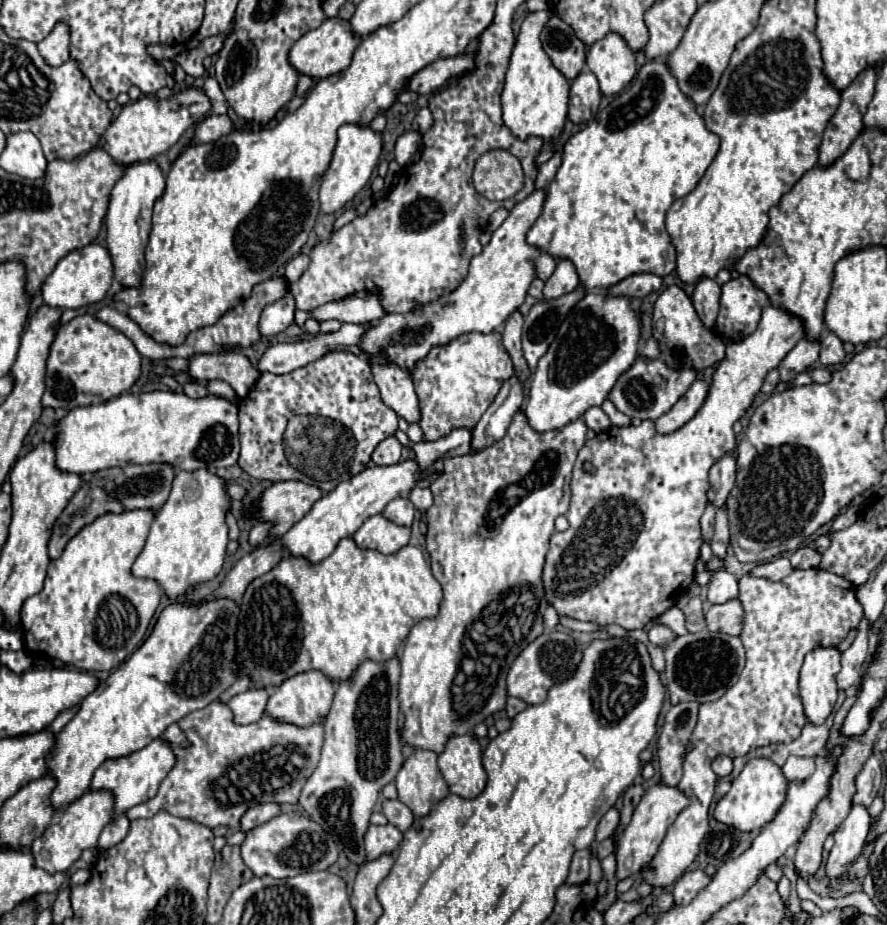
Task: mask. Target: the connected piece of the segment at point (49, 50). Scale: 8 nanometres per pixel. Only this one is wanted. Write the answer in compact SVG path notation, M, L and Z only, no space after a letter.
M59 22L51 34L37 44L41 56L47 60L51 66L61 66L63 62L69 60L69 30L67 24Z

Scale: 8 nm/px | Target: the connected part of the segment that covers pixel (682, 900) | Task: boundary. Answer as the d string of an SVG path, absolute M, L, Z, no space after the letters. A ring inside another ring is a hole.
M693 870L693 872L685 872L675 888L673 888L673 896L675 896L675 904L677 906L687 906L707 884L711 882L711 876L705 870Z

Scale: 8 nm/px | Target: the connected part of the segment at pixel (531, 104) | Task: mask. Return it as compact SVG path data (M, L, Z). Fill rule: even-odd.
M547 10L525 14L505 74L505 88L501 94L503 122L517 138L541 136L545 140L551 140L553 136L561 134L563 124L567 120L567 98L571 82L553 66L551 58L547 56L539 40L541 28L547 24L547 20L549 20Z

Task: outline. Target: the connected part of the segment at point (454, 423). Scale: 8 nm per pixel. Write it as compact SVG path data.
M501 332L463 334L447 346L433 346L431 354L415 366L411 378L419 398L423 442L435 442L457 428L471 428L489 408L501 384L513 376L513 362L503 350Z

